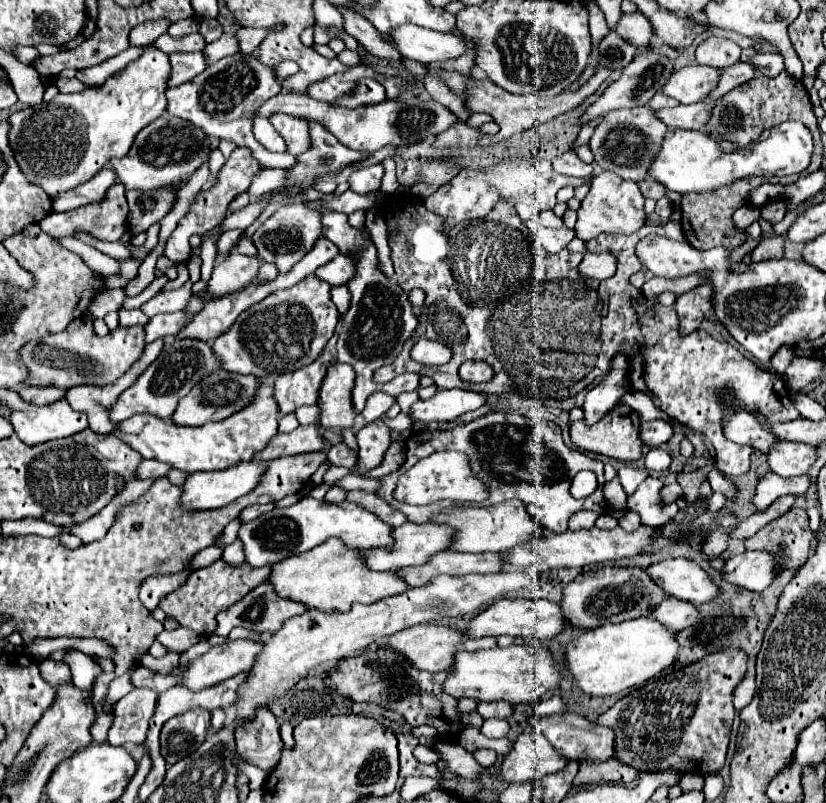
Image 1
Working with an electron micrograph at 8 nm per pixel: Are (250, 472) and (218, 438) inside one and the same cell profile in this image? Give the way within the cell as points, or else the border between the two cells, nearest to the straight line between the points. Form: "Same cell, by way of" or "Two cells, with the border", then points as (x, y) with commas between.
Two cells, with the border (189, 476), (197, 472), (223, 471), (224, 469), (237, 465), (238, 463), (250, 462), (255, 460)

